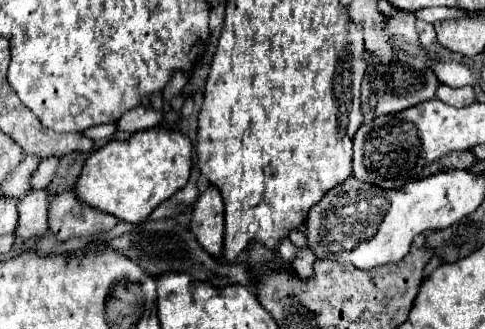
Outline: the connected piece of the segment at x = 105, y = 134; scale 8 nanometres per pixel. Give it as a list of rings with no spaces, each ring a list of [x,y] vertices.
[[[110,122],[110,126],[92,126],[84,134],[92,140],[100,140],[100,138],[110,138],[114,132],[116,132],[116,122]]]

